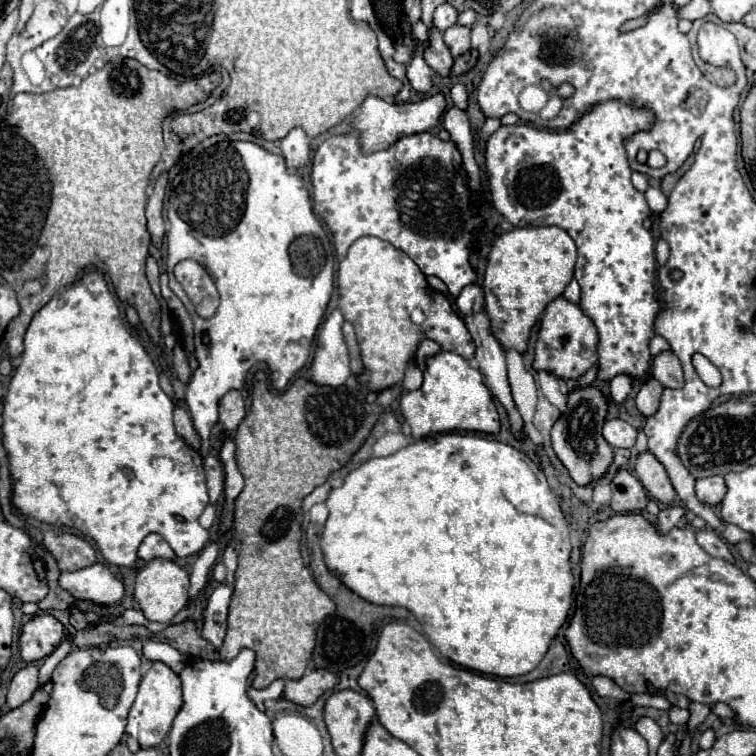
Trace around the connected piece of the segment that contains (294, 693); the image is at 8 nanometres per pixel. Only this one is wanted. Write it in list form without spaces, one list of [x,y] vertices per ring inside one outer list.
[[[313,670],[309,674],[305,674],[301,680],[287,682],[281,698],[289,700],[293,704],[299,704],[299,706],[311,706],[323,692],[331,690],[335,684],[337,684],[337,676],[333,676],[331,672]]]

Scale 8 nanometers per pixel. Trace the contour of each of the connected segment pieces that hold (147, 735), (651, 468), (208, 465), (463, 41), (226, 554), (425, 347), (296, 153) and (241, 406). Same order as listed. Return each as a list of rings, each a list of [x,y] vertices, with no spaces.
[[[155,662],[149,672],[143,676],[141,684],[139,684],[139,694],[135,698],[135,704],[129,712],[127,718],[127,734],[137,738],[141,748],[153,748],[157,744],[161,744],[165,740],[165,736],[169,734],[171,722],[177,716],[177,712],[183,706],[183,698],[181,698],[181,680],[179,676],[165,664]]]
[[[649,450],[637,454],[635,476],[641,480],[641,484],[645,486],[645,490],[649,492],[653,500],[663,502],[663,504],[673,504],[675,490],[671,486],[667,470]]]
[[[207,456],[203,460],[205,464],[205,476],[207,476],[207,490],[209,490],[209,500],[211,504],[215,504],[223,492],[223,482],[225,482],[225,474],[223,474],[223,466],[219,462],[219,458],[215,456]]]
[[[455,24],[443,32],[445,44],[449,46],[453,56],[461,56],[471,48],[471,36],[469,34],[471,34],[471,30],[467,26],[459,26],[459,24]]]
[[[233,548],[223,550],[223,564],[227,566],[227,584],[233,584],[233,574],[237,568],[237,552]]]
[[[423,340],[421,346],[419,346],[419,350],[417,350],[417,366],[419,366],[421,370],[425,370],[427,358],[429,358],[429,356],[435,356],[439,350],[441,350],[441,346],[439,346],[437,342],[433,342],[433,340]]]
[[[293,128],[283,142],[279,142],[279,148],[289,168],[303,168],[309,162],[309,138],[301,128]]]
[[[231,390],[219,402],[219,422],[225,430],[235,432],[239,422],[245,418],[245,398],[238,390]]]

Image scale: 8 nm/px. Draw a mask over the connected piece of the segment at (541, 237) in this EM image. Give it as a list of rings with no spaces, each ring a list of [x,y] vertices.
[[[559,226],[515,228],[505,232],[491,248],[487,268],[481,280],[485,290],[485,312],[491,322],[491,332],[503,350],[527,350],[531,328],[545,306],[559,298],[573,278],[577,248],[573,238]]]

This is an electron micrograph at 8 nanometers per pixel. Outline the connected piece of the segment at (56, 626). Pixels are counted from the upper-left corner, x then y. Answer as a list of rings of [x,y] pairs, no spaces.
[[[35,614],[21,630],[21,658],[25,662],[43,660],[59,646],[63,636],[65,628],[53,614]]]

